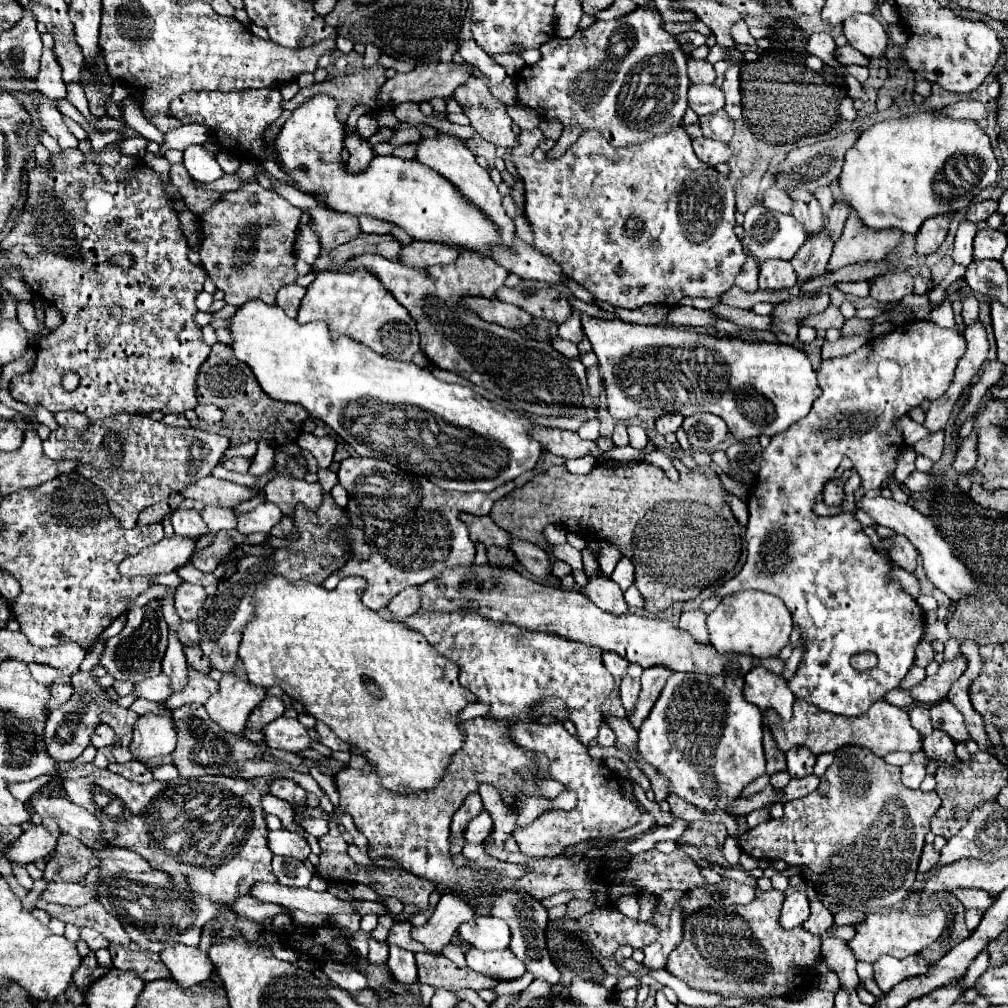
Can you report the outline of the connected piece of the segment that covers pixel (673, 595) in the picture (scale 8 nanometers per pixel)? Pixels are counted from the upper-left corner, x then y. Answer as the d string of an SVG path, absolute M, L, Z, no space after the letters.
M678 458L672 460L674 468L680 472L678 482L670 482L662 468L648 462L598 462L588 474L564 472L560 478L548 474L536 474L522 488L500 498L492 510L490 518L504 530L516 534L522 540L530 540L540 548L546 548L544 528L548 524L562 524L570 532L590 538L590 540L610 540L620 546L622 554L636 566L636 588L644 598L644 608L656 614L676 600L694 600L702 590L726 576L740 560L742 554L742 534L740 524L734 518L726 490L720 476L710 468L702 466L696 470L686 468Z

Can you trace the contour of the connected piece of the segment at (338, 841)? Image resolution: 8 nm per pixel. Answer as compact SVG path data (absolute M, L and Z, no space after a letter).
M326 834L326 836L322 836L320 840L320 848L324 850L324 852L328 852L328 850L334 850L334 852L346 852L346 842L344 842L344 838L342 836L330 836L330 834Z

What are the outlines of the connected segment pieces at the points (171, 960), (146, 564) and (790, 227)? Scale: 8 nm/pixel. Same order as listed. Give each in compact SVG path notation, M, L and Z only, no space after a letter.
M174 944L172 948L164 948L160 952L160 958L172 972L172 978L182 988L202 984L210 978L214 970L206 952L202 952L200 948L188 948L186 944Z
M186 536L162 538L158 544L144 548L136 556L126 558L120 564L122 576L140 576L140 574L168 574L176 566L184 566L196 548L196 540Z
M752 206L746 212L744 220L744 250L750 252L758 262L768 258L782 258L792 260L792 256L798 252L798 248L808 240L808 232L804 232L804 226L792 216L792 214L780 214L774 210L768 210L764 206Z

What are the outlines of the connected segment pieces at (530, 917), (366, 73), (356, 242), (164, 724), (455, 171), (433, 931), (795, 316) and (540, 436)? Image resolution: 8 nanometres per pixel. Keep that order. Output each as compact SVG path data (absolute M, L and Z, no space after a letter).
M506 890L500 894L500 898L492 904L492 916L506 920L506 924L512 930L512 942L510 950L520 956L520 960L526 964L526 970L532 972L534 978L544 978L550 984L558 984L560 972L556 970L554 962L550 960L548 948L546 948L546 924L548 924L548 912L540 904L540 900L532 900L528 894L520 894L516 890Z
M376 62L374 66L362 68L356 74L340 74L322 84L312 84L308 88L302 88L292 100L286 100L282 106L286 110L294 110L300 102L304 102L304 98L310 98L314 94L328 94L338 100L338 120L346 124L350 112L360 104L366 106L370 112L380 110L378 90L386 82L384 72L386 68L380 62Z
M358 234L356 238L334 248L332 252L320 250L320 256L312 266L312 272L322 272L330 264L344 264L346 260L366 254L366 252L380 254L388 260L400 262L400 248L402 248L402 242L398 242L392 234L380 234L380 236L378 234Z
M140 716L130 748L134 760L144 762L146 768L152 768L152 758L172 754L176 748L176 730L172 726L172 716Z
M440 134L438 138L422 138L418 142L418 152L416 152L416 160L420 160L422 164L434 168L436 172L440 172L442 176L446 176L452 184L456 184L460 188L460 192L464 194L464 198L468 198L472 204L476 204L480 210L484 210L486 216L490 216L494 222L498 222L500 232L502 232L502 242L506 246L512 244L512 234L514 234L514 224L512 220L506 216L504 208L502 208L502 194L498 192L498 186L490 180L488 172L476 162L476 158L470 154L470 150L464 146L464 142L456 136L450 134Z
M454 892L444 894L434 914L430 916L428 924L422 928L414 928L412 938L422 942L428 950L440 952L444 944L450 942L456 928L462 922L468 922L470 918L474 918L474 914L476 914L474 906L468 900L464 900L460 894L454 894Z
M814 294L814 296L798 296L794 300L786 300L776 304L772 318L776 318L776 324L772 332L778 336L784 344L794 344L798 336L798 320L822 312L830 304L828 294Z
M536 426L530 430L530 434L550 452L562 456L562 458L584 458L586 454L594 456L596 460L604 460L606 454L600 452L598 444L594 440L584 440L572 430L560 430L560 428L548 428L548 426Z

